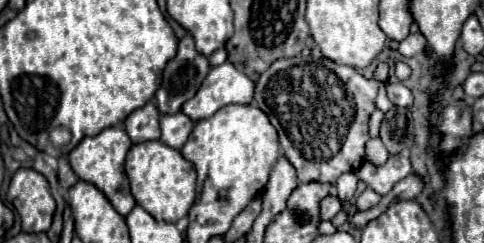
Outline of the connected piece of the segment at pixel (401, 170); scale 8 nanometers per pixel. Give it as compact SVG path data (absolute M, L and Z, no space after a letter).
M388 156L388 160L382 166L376 166L372 162L364 162L360 166L360 170L356 172L356 176L366 182L372 190L376 190L378 194L388 194L392 190L392 186L396 182L400 182L402 178L406 178L412 172L410 160L406 156Z

